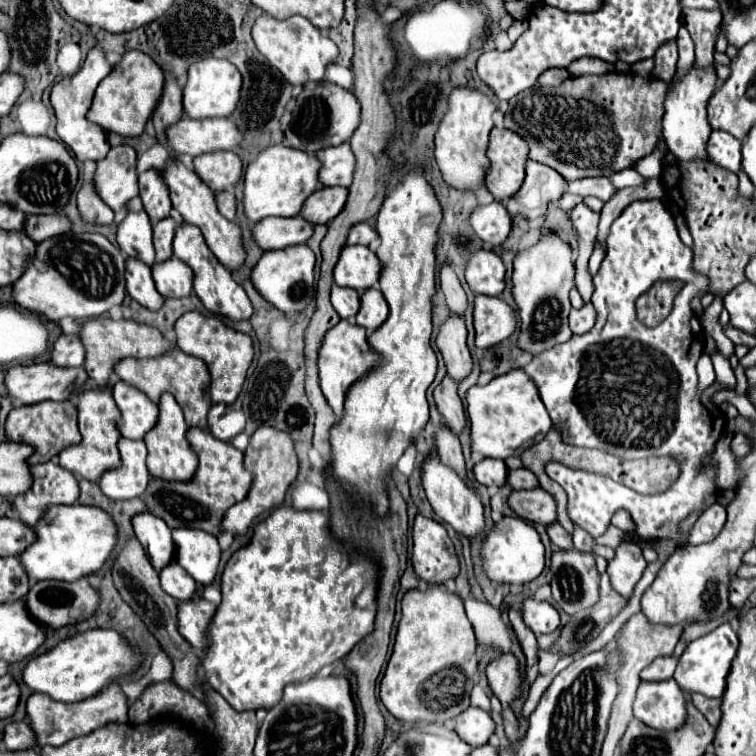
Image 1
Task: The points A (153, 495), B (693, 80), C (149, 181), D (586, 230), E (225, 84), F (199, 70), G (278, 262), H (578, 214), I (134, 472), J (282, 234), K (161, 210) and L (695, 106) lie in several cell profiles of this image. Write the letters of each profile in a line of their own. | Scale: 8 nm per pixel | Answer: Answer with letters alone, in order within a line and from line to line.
A
B L
C K
D H
E F
G
I
J

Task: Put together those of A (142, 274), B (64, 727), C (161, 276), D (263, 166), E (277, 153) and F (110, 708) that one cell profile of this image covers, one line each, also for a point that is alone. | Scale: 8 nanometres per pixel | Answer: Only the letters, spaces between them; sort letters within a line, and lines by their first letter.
A
B F
C
D E

